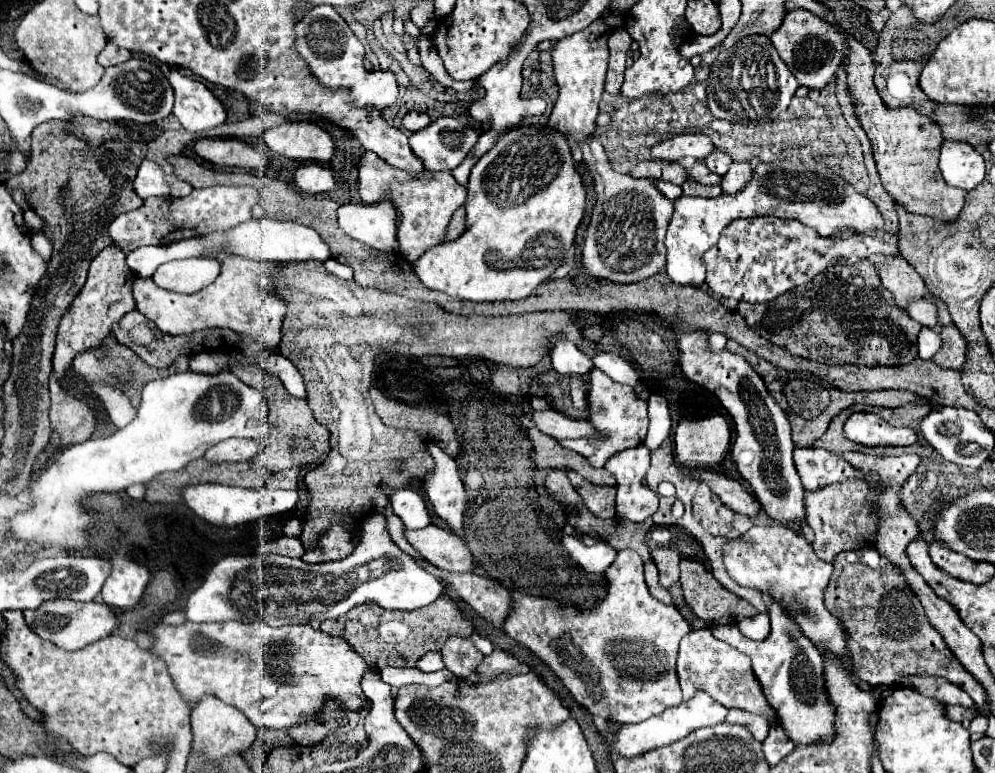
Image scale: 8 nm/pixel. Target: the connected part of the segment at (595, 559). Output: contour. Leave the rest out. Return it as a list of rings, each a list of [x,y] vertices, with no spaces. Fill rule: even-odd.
[[[562,533],[560,537],[562,537],[562,545],[570,553],[570,557],[590,573],[604,573],[610,567],[610,563],[616,559],[618,551],[604,541],[592,545],[592,547],[586,547],[582,541],[574,539],[572,535]]]

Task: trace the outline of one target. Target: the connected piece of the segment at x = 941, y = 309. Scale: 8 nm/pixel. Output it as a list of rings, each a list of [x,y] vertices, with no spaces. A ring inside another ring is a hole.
[[[934,297],[934,303],[936,303],[936,307],[938,307],[938,325],[940,325],[940,327],[944,327],[944,325],[954,325],[954,321],[952,321],[948,309],[946,309],[946,303],[942,303],[938,297]]]

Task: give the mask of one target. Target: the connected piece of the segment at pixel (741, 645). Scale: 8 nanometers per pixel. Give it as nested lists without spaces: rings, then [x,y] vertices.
[[[772,603],[768,609],[772,631],[766,641],[756,643],[746,639],[736,625],[716,625],[712,627],[712,635],[728,645],[736,647],[742,653],[748,653],[752,659],[752,669],[762,683],[764,695],[770,705],[776,709],[780,727],[786,731],[788,739],[796,745],[818,745],[830,743],[834,739],[834,705],[826,695],[826,681],[824,681],[824,659],[816,647],[802,635],[796,623],[782,611],[778,603]]]

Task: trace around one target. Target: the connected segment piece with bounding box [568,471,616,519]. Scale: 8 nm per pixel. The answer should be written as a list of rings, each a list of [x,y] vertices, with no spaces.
[[[568,471],[568,479],[572,487],[578,491],[582,497],[584,505],[588,507],[590,513],[594,513],[600,519],[610,519],[616,517],[616,489],[614,487],[594,487],[590,481],[580,477],[574,471]]]

